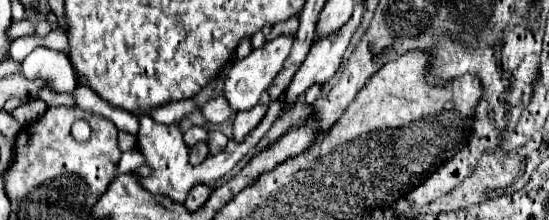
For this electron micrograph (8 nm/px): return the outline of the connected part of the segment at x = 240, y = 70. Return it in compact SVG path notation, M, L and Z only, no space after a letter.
M293 36L291 38L275 38L275 40L269 40L261 48L251 50L249 56L245 56L241 60L235 60L223 72L223 78L221 78L223 80L223 96L225 96L225 100L227 100L227 104L229 104L229 108L233 112L249 110L249 108L253 108L259 102L261 94L267 92L267 84L271 84L271 80L275 78L275 74L283 66L285 58L289 56L291 44L293 44Z

